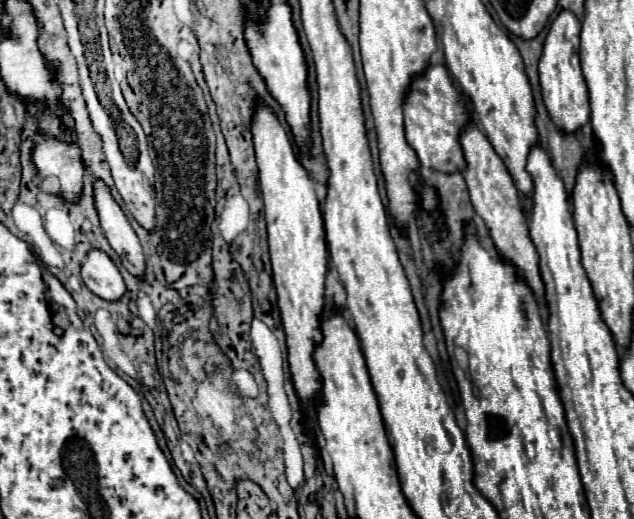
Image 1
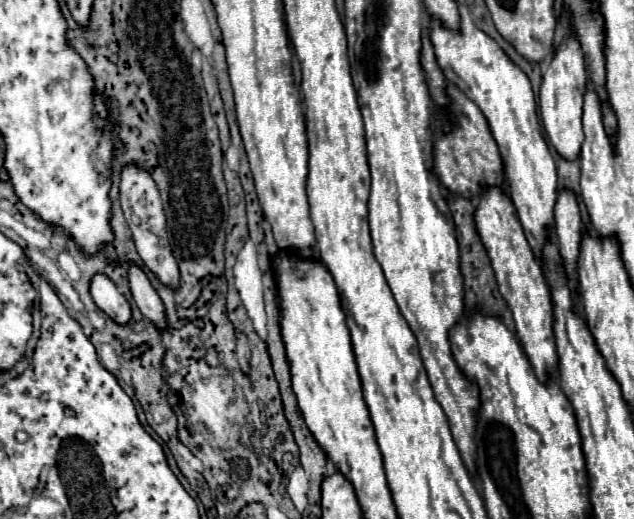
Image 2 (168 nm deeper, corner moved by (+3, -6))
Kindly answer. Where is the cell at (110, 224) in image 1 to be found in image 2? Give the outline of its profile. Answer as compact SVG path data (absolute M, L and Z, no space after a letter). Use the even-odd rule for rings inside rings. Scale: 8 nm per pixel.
M129 261L129 267L131 267L131 271L129 271L131 295L133 295L135 303L137 303L137 307L141 309L141 313L149 321L153 321L159 329L163 329L165 327L165 313L163 313L163 303L161 303L157 291L153 289L151 281L147 279L145 271L139 265Z

